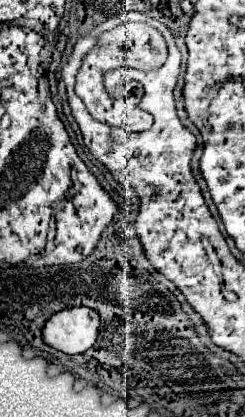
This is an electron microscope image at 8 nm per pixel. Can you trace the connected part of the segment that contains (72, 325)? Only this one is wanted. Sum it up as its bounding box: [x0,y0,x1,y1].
[43,308,101,354]

